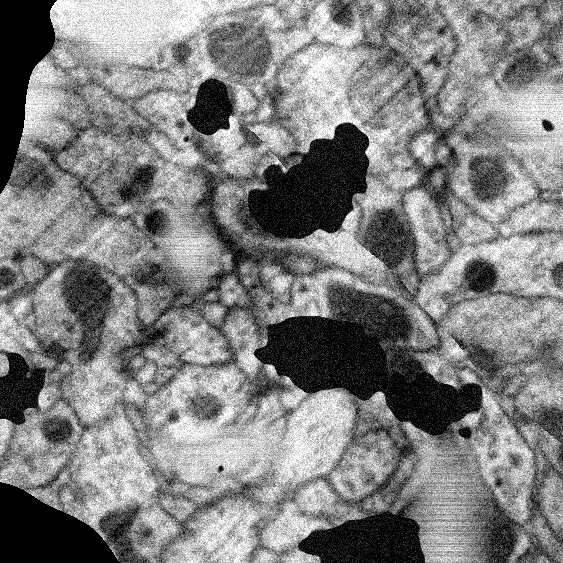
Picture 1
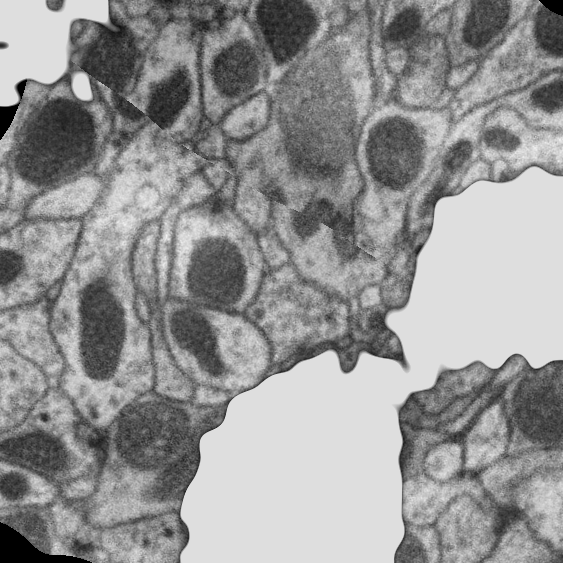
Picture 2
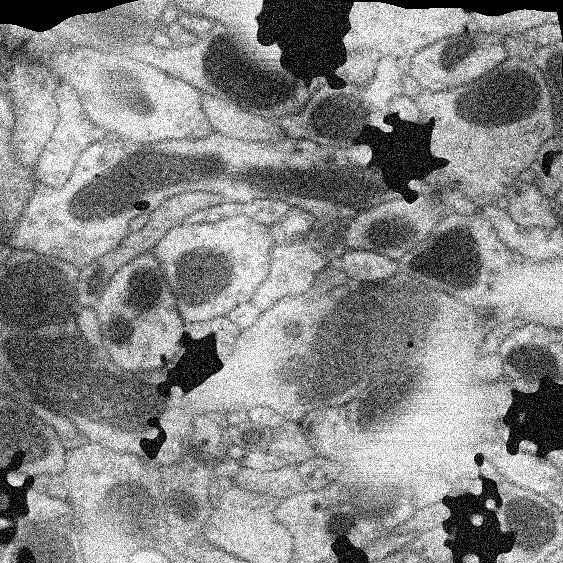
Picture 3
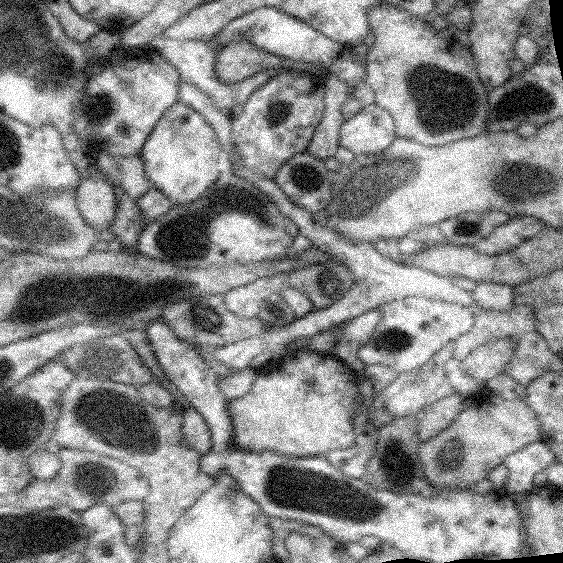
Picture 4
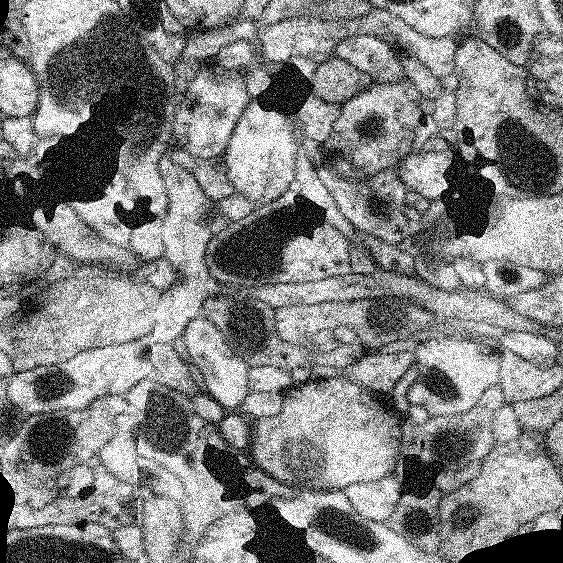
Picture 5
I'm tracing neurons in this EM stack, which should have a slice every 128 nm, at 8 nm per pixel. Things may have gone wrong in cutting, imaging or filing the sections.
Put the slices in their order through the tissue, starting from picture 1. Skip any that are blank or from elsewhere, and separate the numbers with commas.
1, 5, 4, 2, 3

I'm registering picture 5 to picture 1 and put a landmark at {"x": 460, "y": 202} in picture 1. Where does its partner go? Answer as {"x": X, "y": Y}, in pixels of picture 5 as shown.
{"x": 189, "y": 385}

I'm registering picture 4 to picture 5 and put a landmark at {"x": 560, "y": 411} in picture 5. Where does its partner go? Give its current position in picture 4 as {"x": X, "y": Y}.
{"x": 522, "y": 348}

